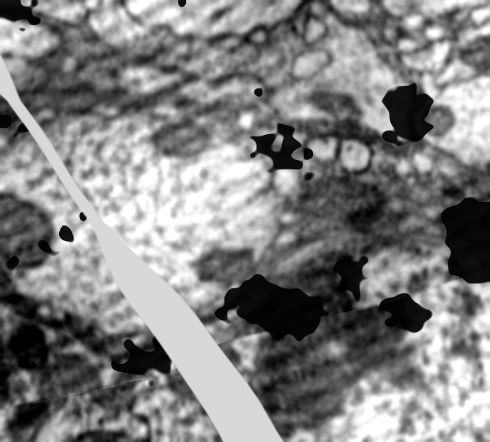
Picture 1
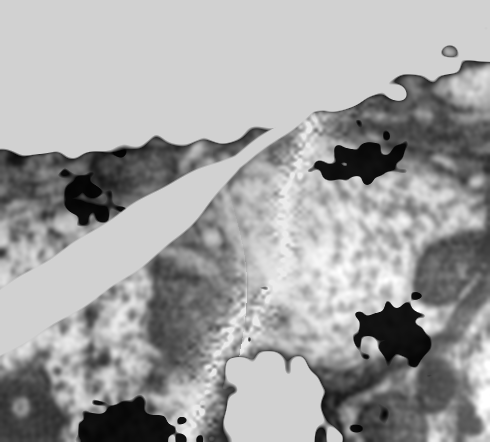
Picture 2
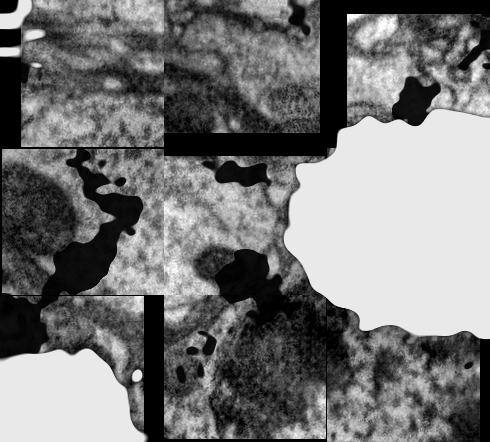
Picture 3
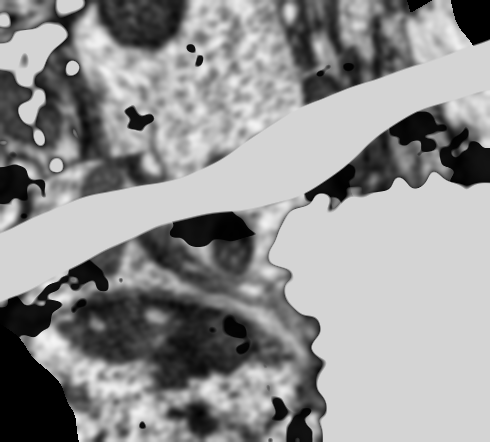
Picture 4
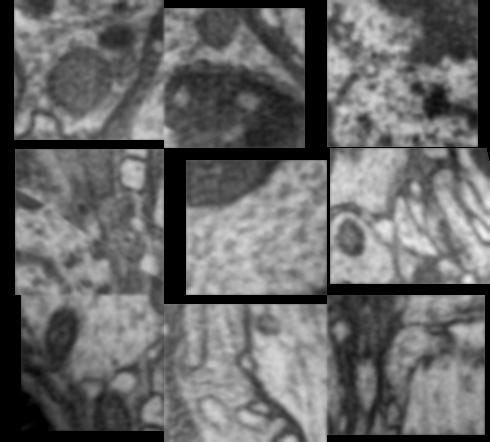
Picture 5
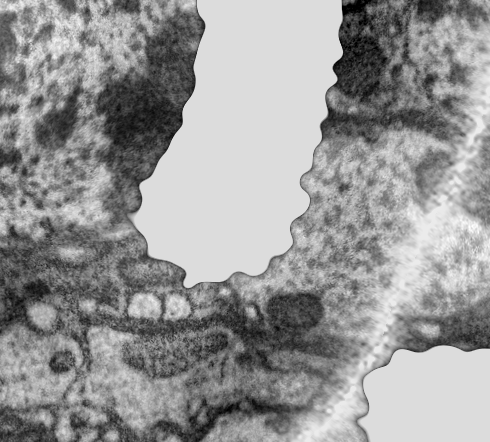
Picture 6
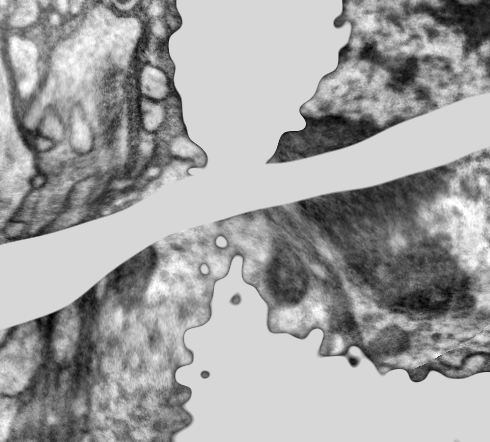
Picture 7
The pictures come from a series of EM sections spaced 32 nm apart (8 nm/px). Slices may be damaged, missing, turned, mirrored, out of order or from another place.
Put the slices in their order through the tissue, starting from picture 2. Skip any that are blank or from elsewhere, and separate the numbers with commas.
2, 1, 7, 5, 4, 6, 3

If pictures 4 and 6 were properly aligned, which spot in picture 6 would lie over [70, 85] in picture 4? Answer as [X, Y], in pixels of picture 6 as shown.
[372, 117]

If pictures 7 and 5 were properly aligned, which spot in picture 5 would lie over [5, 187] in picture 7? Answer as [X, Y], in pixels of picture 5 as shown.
[277, 350]

